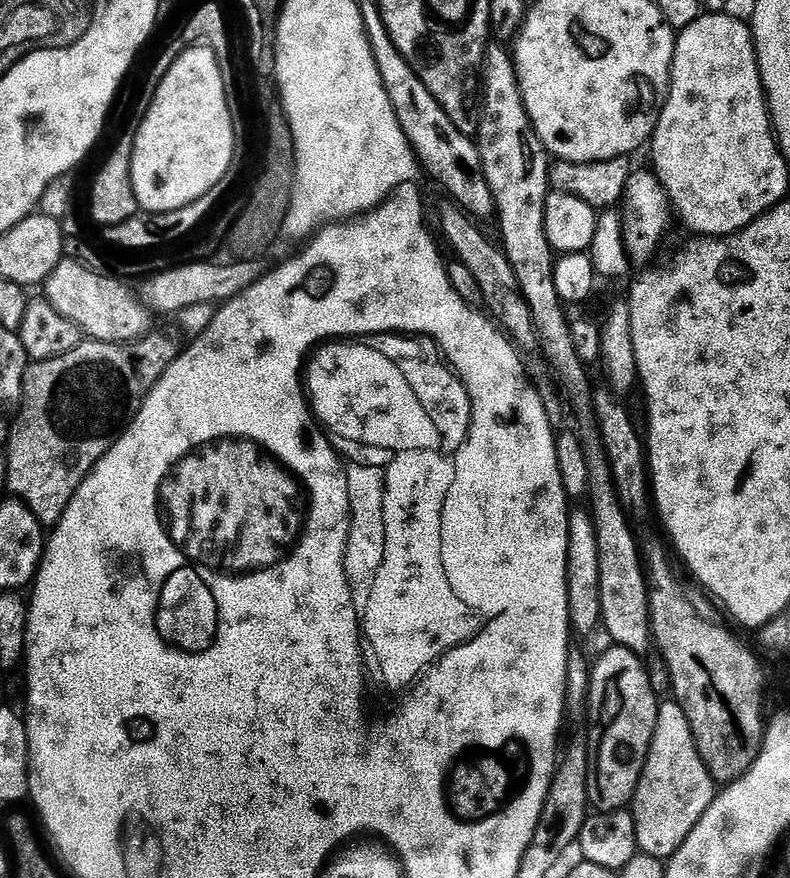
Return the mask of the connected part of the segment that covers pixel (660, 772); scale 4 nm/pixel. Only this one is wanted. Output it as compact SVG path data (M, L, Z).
M675 699L663 701L658 710L658 722L654 730L654 738L648 747L648 760L644 763L642 778L638 782L636 796L632 799L630 811L636 820L636 833L640 843L639 851L646 856L656 856L659 860L667 861L686 842L690 830L702 818L702 814L712 805L712 799L718 791L708 767L702 762L698 746L694 742L694 734L690 730L690 722L676 704Z

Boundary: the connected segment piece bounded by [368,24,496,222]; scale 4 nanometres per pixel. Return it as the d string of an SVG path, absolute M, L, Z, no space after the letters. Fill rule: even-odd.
M383 24L377 27L377 32L369 31L368 41L374 54L374 62L378 66L378 74L382 74L382 86L390 98L390 106L394 106L394 114L423 171L425 168L448 191L445 193L453 203L463 209L468 216L480 222L487 216L495 217L496 203L484 177L477 141L471 136L463 136L456 129L446 110L442 110L442 106L434 98L434 94L426 90L422 78L418 78L410 62L402 58L398 46L394 46Z

